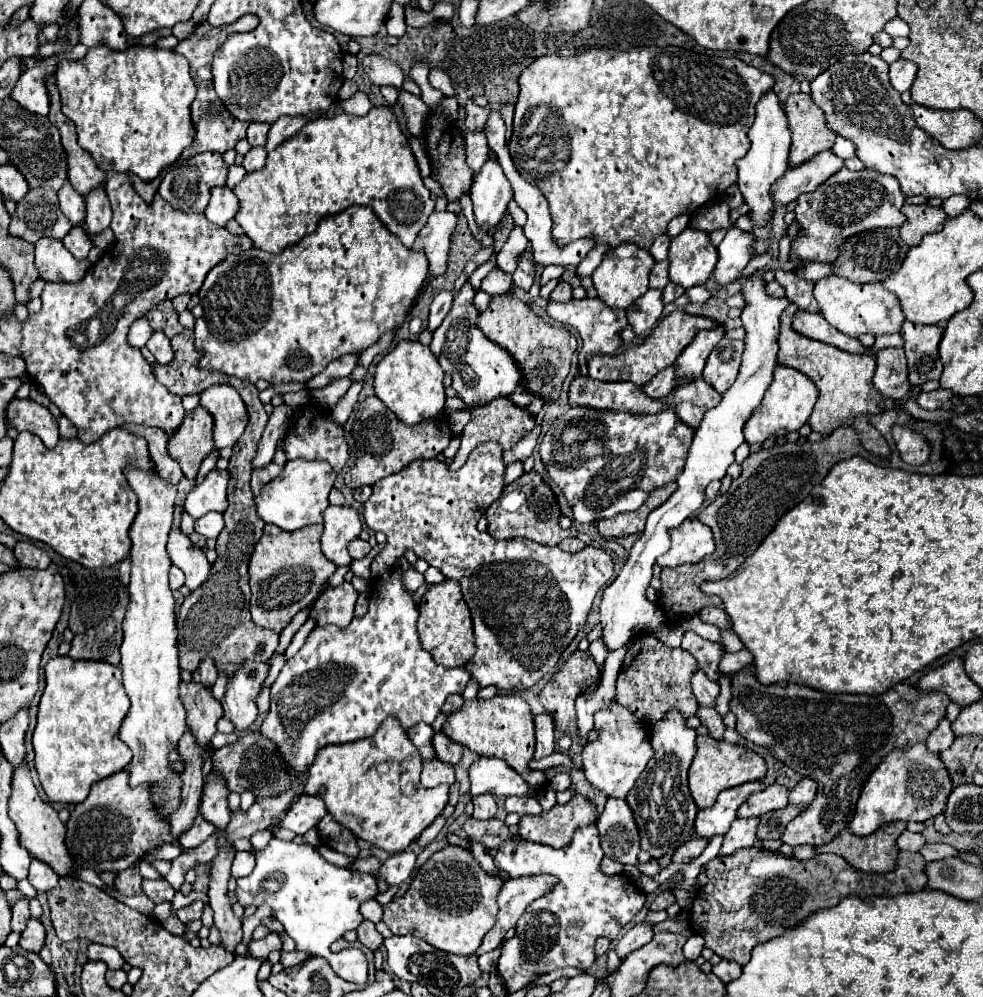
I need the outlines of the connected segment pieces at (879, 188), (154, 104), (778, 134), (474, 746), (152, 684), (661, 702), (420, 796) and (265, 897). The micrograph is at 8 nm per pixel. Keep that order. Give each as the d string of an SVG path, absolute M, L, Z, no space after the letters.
M843 167L833 173L823 185L819 185L813 193L805 193L797 199L797 207L793 213L801 233L791 243L789 257L801 261L833 263L833 259L839 257L839 245L843 245L851 235L871 229L901 227L905 221L901 213L903 203L905 197L895 177L869 169L849 171Z
M95 47L95 49L89 49L89 53L85 55L83 61L61 59L59 65L57 65L57 71L55 71L55 79L57 79L59 93L61 93L61 105L63 105L61 109L75 123L77 135L79 135L79 145L87 153L91 153L91 157L95 159L99 169L105 171L105 173L133 173L143 181L153 181L165 167L173 165L179 159L179 155L183 153L185 147L189 147L193 143L195 127L193 127L193 121L191 121L191 103L195 99L195 81L189 73L187 61L175 51L153 49L153 47L129 47L125 51L113 51L113 49L107 49L107 47Z
M767 91L765 97L761 97L761 101L757 103L757 115L755 115L755 123L749 129L749 139L751 139L751 149L747 151L747 155L743 159L737 161L739 165L739 191L745 197L745 203L751 207L751 221L757 225L757 229L753 231L755 239L755 255L763 255L769 247L769 233L771 233L771 225L767 223L767 219L773 215L771 213L771 195L769 189L771 185L787 171L789 163L789 145L791 145L791 131L789 131L789 123L787 123L787 115L785 109L779 105L779 99L773 91Z
M507 693L495 695L493 699L475 697L471 701L465 701L461 709L449 713L441 731L455 743L475 751L477 755L499 757L499 759L507 761L507 765L513 767L517 773L521 773L521 777L525 781L538 780L527 781L533 791L539 787L545 787L547 780L544 772L527 767L527 763L533 759L535 729L533 729L533 715L531 715L531 709L525 699L521 699L517 695L507 695Z
M127 465L123 469L131 489L139 497L139 513L129 529L131 539L131 583L127 587L129 591L129 605L123 619L123 643L121 643L121 669L123 669L123 685L131 699L131 709L121 725L121 739L129 745L133 751L133 761L129 763L131 773L131 787L141 783L151 783L151 793L157 809L169 819L169 813L175 811L175 805L179 803L179 773L173 773L169 769L167 755L175 749L181 735L187 731L185 723L185 709L179 699L179 683L181 683L181 667L179 667L179 647L177 647L177 625L175 625L175 599L173 591L169 589L169 569L171 569L171 557L165 549L167 535L173 525L173 511L175 511L175 495L177 485L165 481L159 477L159 469L153 465L151 469L139 469L135 465Z
M651 633L637 635L635 645L627 651L623 667L617 677L615 701L627 707L637 719L647 725L659 723L669 711L679 711L683 719L689 719L697 711L697 701L691 691L691 675L697 671L697 659L683 649L669 649L659 643Z
M387 717L373 737L321 747L309 767L305 793L321 797L335 821L343 823L359 839L387 853L397 853L405 851L447 805L449 787L425 789L419 785L419 773L419 751L411 745L401 723Z
M273 837L265 849L257 851L255 869L247 877L237 879L235 893L241 905L267 903L273 909L275 919L283 923L289 937L297 943L299 951L325 957L335 973L339 973L345 981L367 981L367 959L363 951L343 949L339 953L331 953L329 943L337 941L349 929L357 929L361 925L363 915L359 913L359 903L375 899L379 893L377 879L373 875L331 865L311 845L297 845L293 841L287 843Z

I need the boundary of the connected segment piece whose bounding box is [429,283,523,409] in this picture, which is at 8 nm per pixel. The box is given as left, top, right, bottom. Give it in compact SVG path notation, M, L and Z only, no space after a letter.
M469 283L463 285L463 289L457 293L451 313L445 317L445 321L439 325L439 329L433 333L431 341L431 351L439 359L439 365L443 367L445 373L451 375L453 379L453 389L457 391L457 397L465 403L465 407L481 407L491 403L497 397L507 397L511 395L521 383L523 383L523 373L519 369L519 363L513 359L513 355L489 341L475 325L475 317L479 315L477 309L473 307L475 291Z

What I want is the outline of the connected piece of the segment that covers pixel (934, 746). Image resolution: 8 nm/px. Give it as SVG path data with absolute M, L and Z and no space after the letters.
M945 717L943 721L939 721L935 731L931 731L931 735L927 737L925 743L933 753L941 753L943 749L951 747L953 741L955 741L955 733L951 731L951 721Z

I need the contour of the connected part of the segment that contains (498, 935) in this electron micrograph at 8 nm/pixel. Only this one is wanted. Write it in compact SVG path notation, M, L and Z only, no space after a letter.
M529 875L529 877L519 877L519 879L505 881L505 885L499 893L497 923L483 937L483 943L481 943L481 947L477 949L475 955L497 949L503 943L505 933L511 927L515 927L517 919L523 915L527 905L531 901L535 901L537 897L543 897L545 893L549 893L555 883L557 883L557 877L553 877L553 875Z

